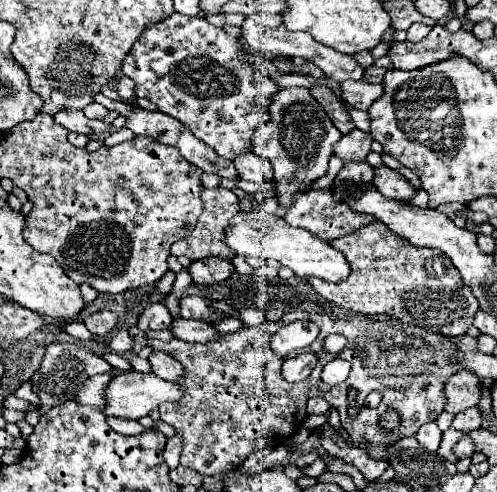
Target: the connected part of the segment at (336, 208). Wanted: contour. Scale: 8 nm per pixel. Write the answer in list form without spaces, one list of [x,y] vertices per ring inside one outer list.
[[[323,188],[323,190],[307,190],[307,192],[287,210],[285,220],[287,220],[287,224],[293,224],[293,226],[297,226],[297,228],[305,228],[305,230],[313,232],[317,238],[329,242],[329,240],[347,236],[347,234],[351,234],[351,232],[367,226],[367,224],[373,222],[375,218],[373,218],[373,216],[367,216],[367,214],[353,212],[351,208],[347,208],[345,204],[341,204],[341,202],[335,200],[331,188]]]

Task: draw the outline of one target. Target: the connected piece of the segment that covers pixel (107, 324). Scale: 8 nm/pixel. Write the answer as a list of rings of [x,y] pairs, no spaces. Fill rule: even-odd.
[[[99,310],[99,312],[91,312],[89,316],[85,316],[83,324],[91,330],[91,334],[95,336],[105,336],[109,334],[115,324],[117,324],[117,314],[109,312],[109,310]]]

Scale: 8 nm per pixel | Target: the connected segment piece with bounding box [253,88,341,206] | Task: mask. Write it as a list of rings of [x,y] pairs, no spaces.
[[[305,88],[279,90],[273,96],[269,108],[269,120],[261,124],[253,136],[255,152],[271,162],[277,182],[277,202],[289,206],[291,196],[297,190],[305,190],[313,180],[327,172],[327,162],[333,152],[333,144],[341,138],[341,132],[333,126],[325,110],[311,98]]]

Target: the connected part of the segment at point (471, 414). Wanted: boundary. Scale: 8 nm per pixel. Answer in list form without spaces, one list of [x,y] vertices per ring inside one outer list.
[[[469,408],[469,410],[465,410],[465,412],[455,414],[453,424],[451,424],[451,428],[463,430],[463,432],[475,430],[475,428],[479,428],[479,426],[481,426],[481,412],[479,412],[479,408]]]

